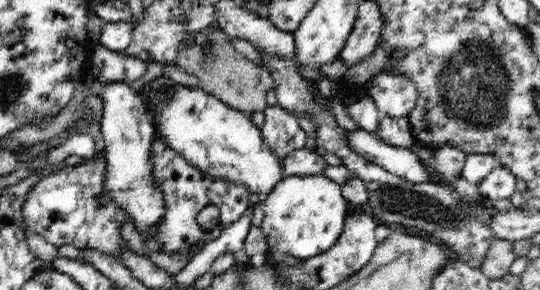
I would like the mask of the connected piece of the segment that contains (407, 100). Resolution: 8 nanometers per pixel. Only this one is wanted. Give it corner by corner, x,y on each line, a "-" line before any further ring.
381,71
373,76
365,87
383,116
399,119
408,115
417,105
419,90
408,77

